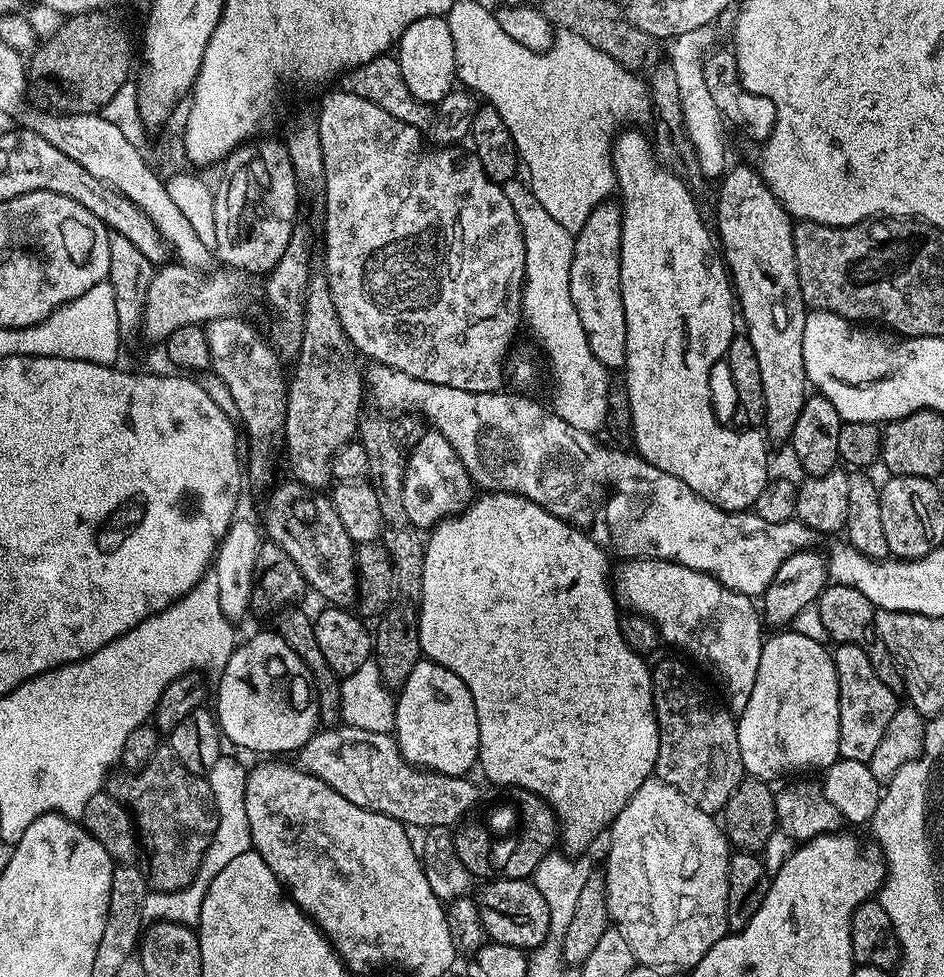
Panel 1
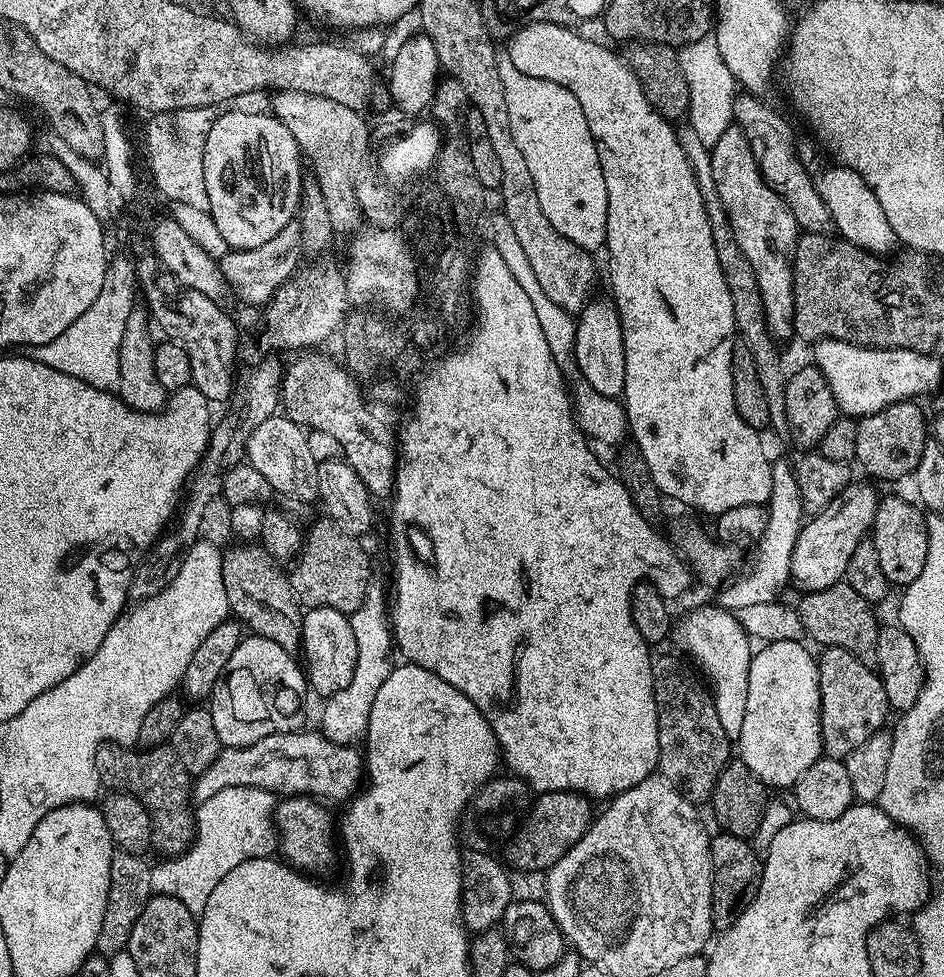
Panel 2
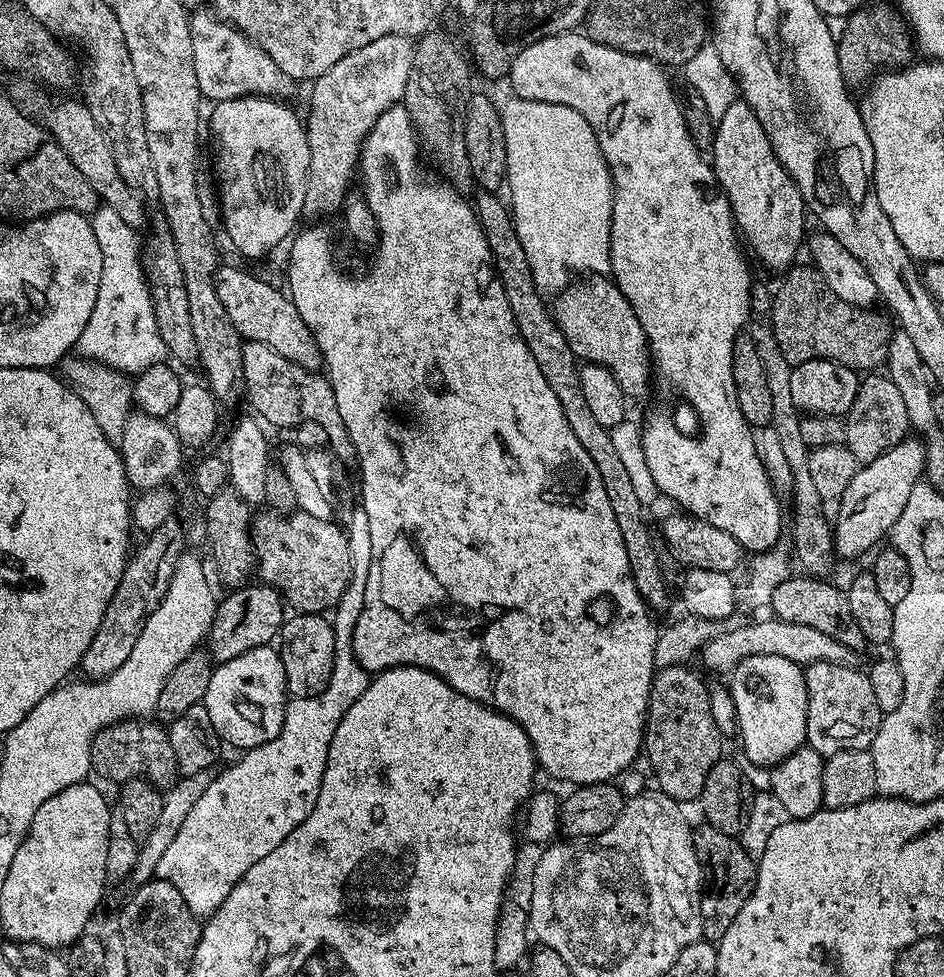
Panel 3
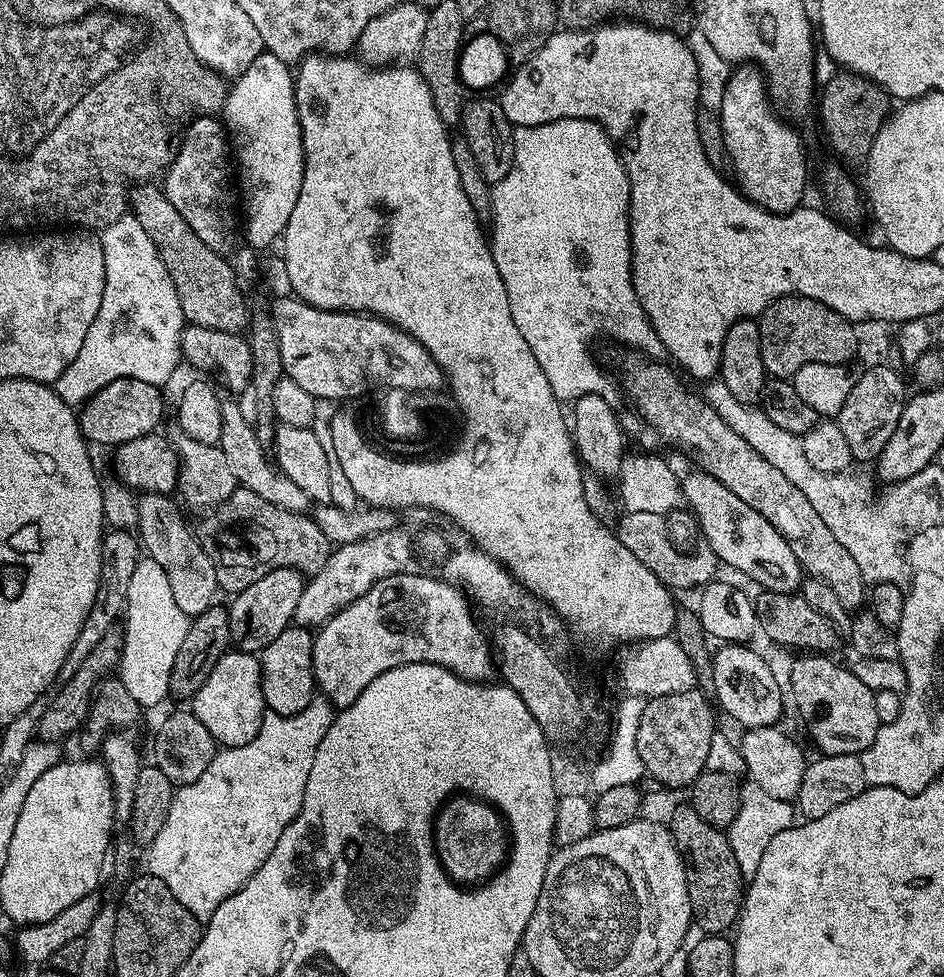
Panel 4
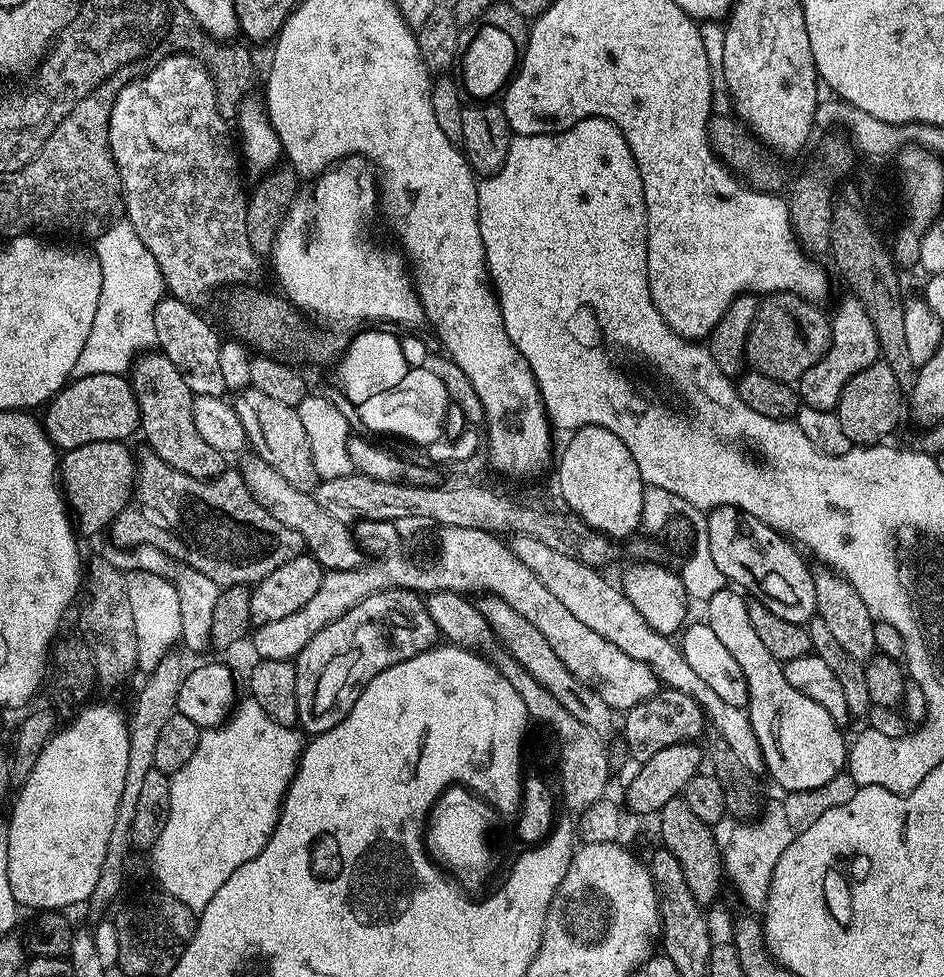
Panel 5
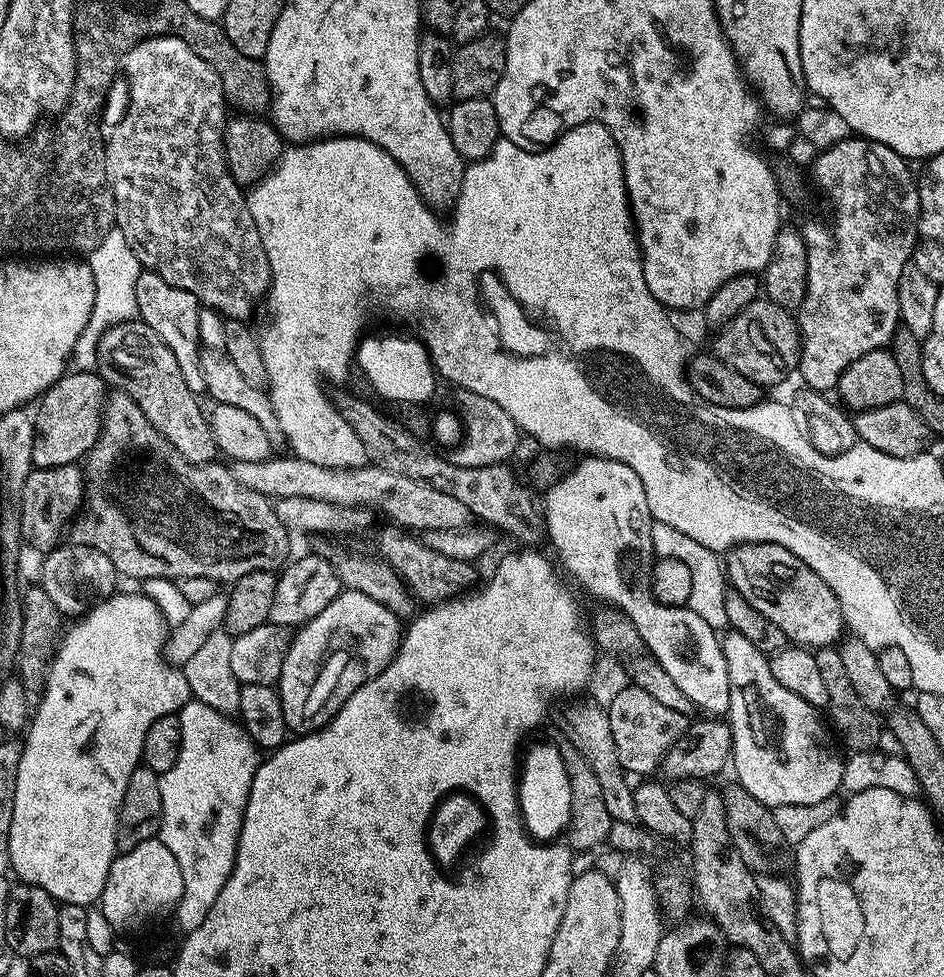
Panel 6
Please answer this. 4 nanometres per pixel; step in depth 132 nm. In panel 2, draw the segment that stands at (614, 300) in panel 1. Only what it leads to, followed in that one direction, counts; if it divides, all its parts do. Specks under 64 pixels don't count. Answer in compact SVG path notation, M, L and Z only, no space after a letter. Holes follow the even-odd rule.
M593 299L578 313L574 365L576 364L577 370L580 371L579 379L598 390L598 394L620 398L623 397L626 386L626 350L616 305L605 300Z

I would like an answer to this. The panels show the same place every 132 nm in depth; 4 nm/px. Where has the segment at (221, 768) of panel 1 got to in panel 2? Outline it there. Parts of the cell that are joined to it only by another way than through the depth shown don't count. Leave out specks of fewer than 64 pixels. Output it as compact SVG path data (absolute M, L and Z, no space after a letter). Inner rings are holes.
M230 786L214 798L199 801L194 812L196 834L192 844L178 856L155 865L150 874L150 886L157 896L173 896L197 918L206 910L206 898L214 886L244 860L262 860L271 857L278 848L278 833L274 823L277 797L265 788Z

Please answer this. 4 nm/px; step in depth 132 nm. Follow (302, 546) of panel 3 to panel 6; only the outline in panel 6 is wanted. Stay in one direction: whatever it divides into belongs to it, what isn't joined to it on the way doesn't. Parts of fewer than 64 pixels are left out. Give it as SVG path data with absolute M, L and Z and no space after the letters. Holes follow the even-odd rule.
M113 391L105 399L104 420L100 424L100 437L96 439L94 446L88 451L82 467L86 481L84 506L70 525L71 543L90 546L94 550L106 554L106 558L110 558L110 562L114 562L116 571L121 577L129 576L132 580L143 582L150 578L162 578L164 576L168 580L179 582L201 576L228 586L251 572L270 572L279 569L289 559L288 539L290 539L290 533L278 520L273 508L273 501L269 497L242 486L242 482L238 482L238 478L234 478L231 467L225 466L223 468L220 462L191 464L189 460L182 458L182 454L178 454L178 450L174 450L174 446L170 446L170 442L166 442L164 435L152 425L150 418L146 418L146 414L142 414L142 406L138 406L138 402L134 402L134 398L130 398L125 392Z

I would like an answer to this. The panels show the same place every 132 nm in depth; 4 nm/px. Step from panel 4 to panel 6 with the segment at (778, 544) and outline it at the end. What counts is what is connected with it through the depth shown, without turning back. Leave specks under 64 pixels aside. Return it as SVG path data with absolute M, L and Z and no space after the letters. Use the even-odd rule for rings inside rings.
M766 542L737 544L727 553L726 575L729 585L736 588L754 610L762 610L770 622L775 622L793 645L809 650L831 648L845 635L844 615L838 598L834 598L834 590L830 590L802 558L790 554L786 546Z

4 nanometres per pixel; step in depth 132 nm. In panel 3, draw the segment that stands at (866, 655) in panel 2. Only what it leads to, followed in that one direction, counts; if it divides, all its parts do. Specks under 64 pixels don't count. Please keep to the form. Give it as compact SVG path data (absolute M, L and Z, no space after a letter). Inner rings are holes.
M803 574L790 575L774 590L770 603L771 615L782 622L792 622L822 630L823 634L828 634L843 646L860 650L862 646L865 647L866 641L862 629L854 618L854 610L850 610L847 591L843 587L835 588L828 583L832 582Z

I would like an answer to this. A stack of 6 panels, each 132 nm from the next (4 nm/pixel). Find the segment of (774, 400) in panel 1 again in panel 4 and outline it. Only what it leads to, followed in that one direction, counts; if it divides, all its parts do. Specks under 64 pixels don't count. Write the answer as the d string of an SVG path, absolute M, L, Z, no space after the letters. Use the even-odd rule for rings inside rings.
M736 66L732 77L726 82L726 94L722 94L722 106L718 109L720 129L724 135L724 150L730 161L730 168L736 171L735 183L752 203L767 212L781 216L793 212L805 203L804 187L808 184L808 156L804 153L804 144L800 136L787 124L787 119L778 115L769 94L763 72L755 66Z

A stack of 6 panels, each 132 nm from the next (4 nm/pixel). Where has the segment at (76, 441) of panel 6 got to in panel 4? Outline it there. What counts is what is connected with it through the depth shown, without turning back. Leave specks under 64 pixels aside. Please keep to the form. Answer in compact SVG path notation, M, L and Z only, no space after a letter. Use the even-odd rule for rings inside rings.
M122 377L110 382L79 409L80 433L93 445L119 446L157 431L164 416L164 396L160 392L163 392L161 385L137 378Z

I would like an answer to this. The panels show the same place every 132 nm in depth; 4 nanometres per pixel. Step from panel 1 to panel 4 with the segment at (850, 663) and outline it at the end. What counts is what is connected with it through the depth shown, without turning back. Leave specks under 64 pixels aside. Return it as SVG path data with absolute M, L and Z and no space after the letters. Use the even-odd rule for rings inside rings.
M800 654L797 656L800 657L793 662L792 669L788 672L786 688L790 693L791 703L792 700L796 703L796 712L800 715L801 722L808 727L809 738L820 747L819 751L825 756L833 756L834 754L854 756L866 751L870 746L870 742L874 742L881 725L874 706L876 693L854 675L851 667L844 666L843 668L838 661L832 660L836 658L831 655Z

